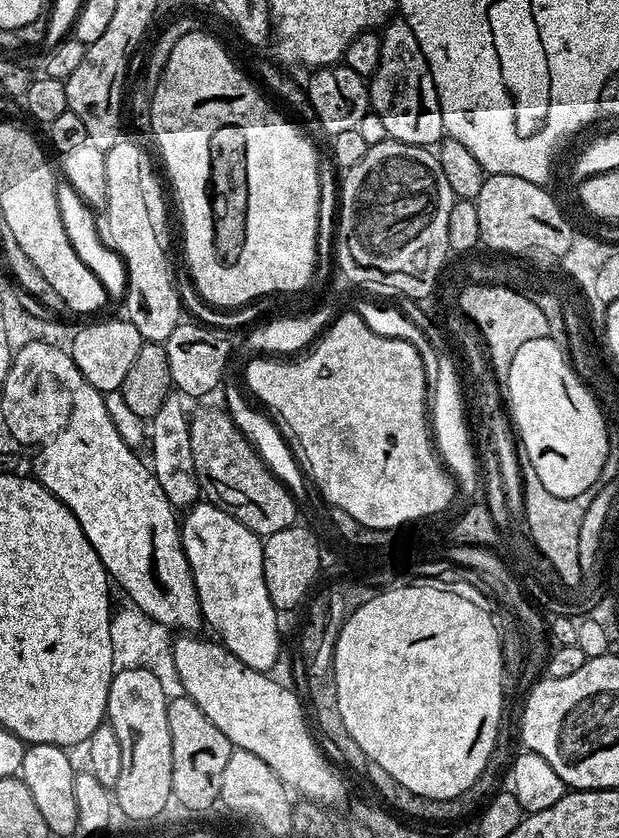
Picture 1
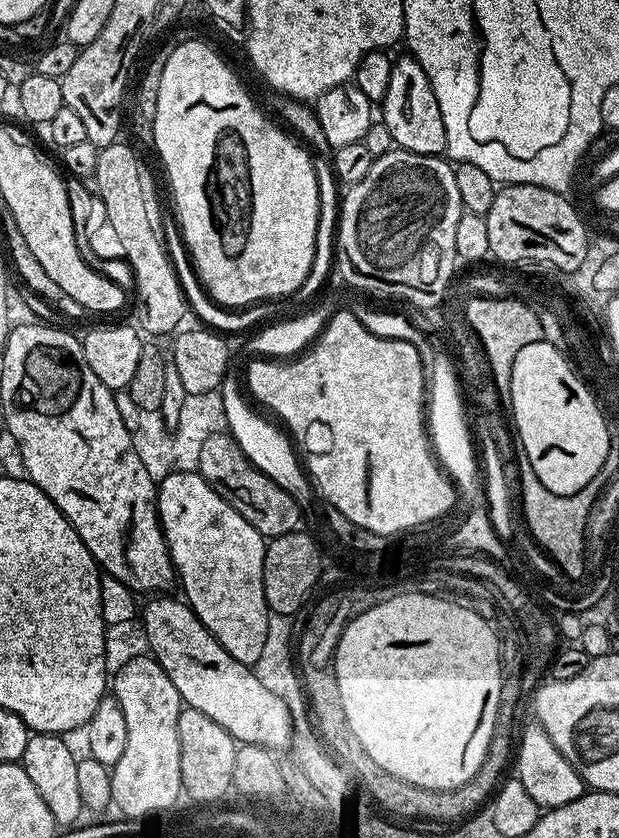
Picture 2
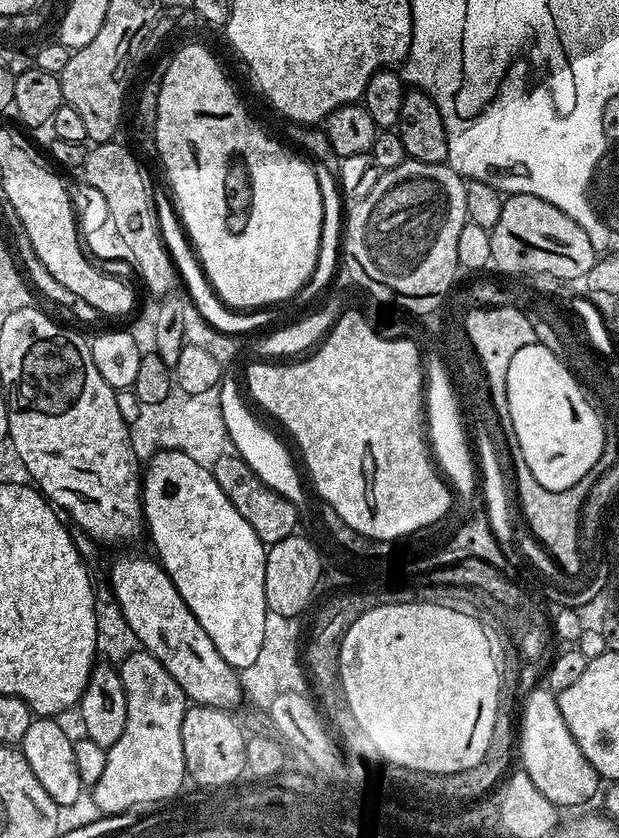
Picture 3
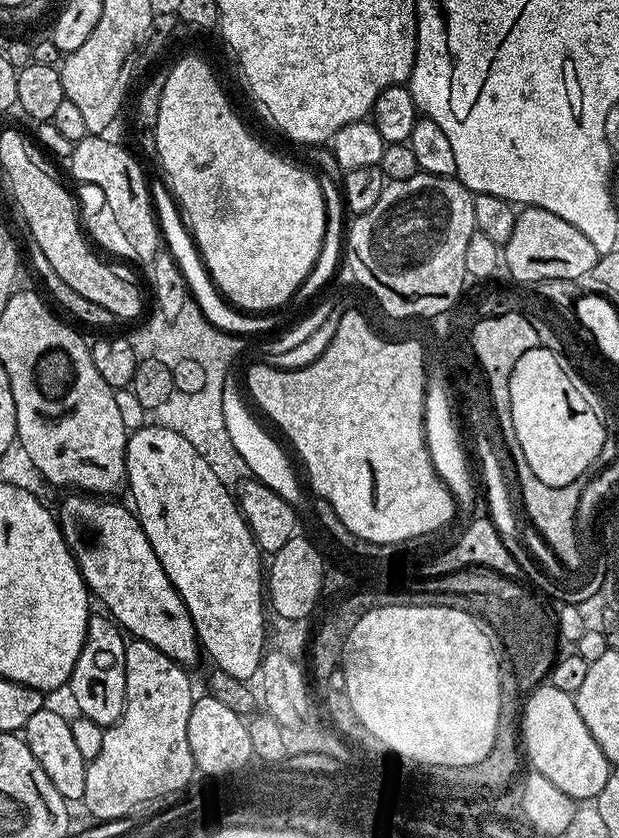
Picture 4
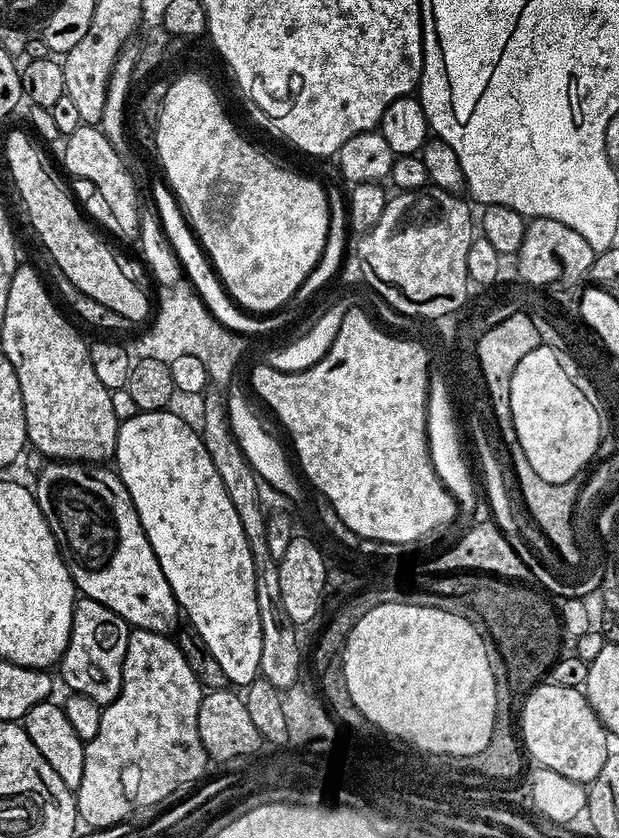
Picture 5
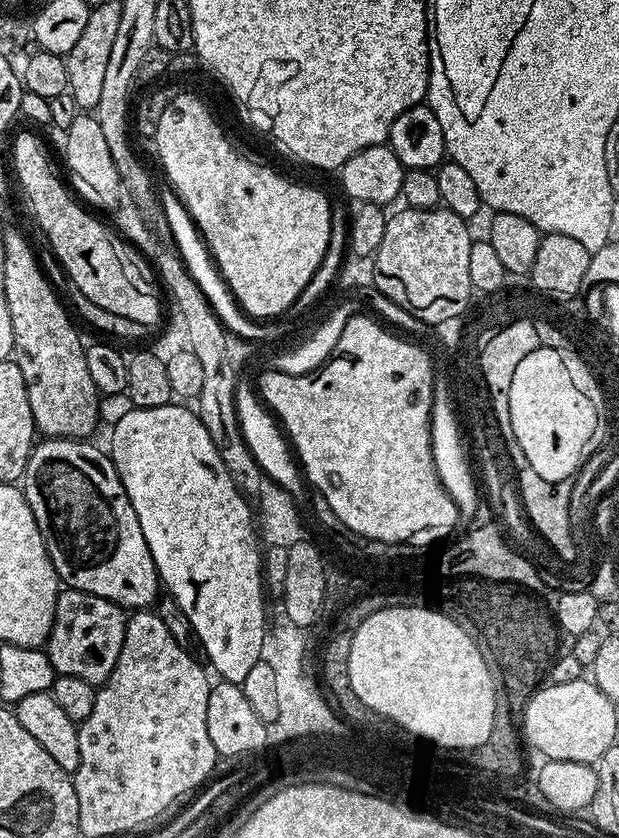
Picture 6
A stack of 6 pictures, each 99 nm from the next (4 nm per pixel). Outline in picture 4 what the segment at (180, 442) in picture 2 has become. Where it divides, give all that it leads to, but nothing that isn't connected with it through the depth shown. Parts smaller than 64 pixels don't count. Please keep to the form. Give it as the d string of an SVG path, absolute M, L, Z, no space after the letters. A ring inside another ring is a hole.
M206 378L206 386L202 390L194 390L194 394L185 392L172 392L162 406L154 410L155 423L164 428L174 430L206 458L206 466L218 474L218 478L229 486L235 486L249 475L248 466L243 461L242 455L234 448L234 443L230 442L229 431L226 430L225 415L222 412L222 392L223 386L220 380L209 380Z

